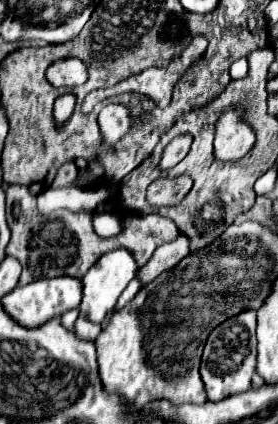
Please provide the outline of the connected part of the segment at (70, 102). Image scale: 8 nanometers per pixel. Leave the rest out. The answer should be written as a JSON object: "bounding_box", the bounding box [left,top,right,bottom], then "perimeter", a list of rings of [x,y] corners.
{"bounding_box":[53,93,76,125],"perimeter":[[[65,93],[65,95],[59,95],[57,99],[55,99],[55,103],[53,103],[53,121],[55,121],[55,125],[65,125],[67,121],[69,121],[69,117],[71,117],[71,113],[73,113],[73,109],[75,109],[76,98],[73,93]]]}

